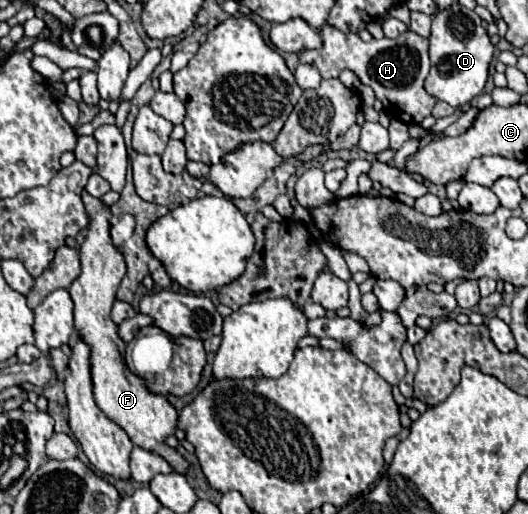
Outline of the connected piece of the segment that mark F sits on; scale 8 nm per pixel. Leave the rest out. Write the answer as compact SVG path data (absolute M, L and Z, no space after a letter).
M84 193L84 205L90 215L90 227L88 235L80 247L80 263L82 273L80 277L70 285L68 293L74 301L74 333L78 339L86 341L90 345L90 375L94 385L94 399L100 411L112 419L116 425L120 425L130 441L142 449L154 451L162 455L178 473L186 473L188 461L176 451L170 449L164 439L174 433L178 413L168 403L166 397L158 397L158 393L150 393L146 385L142 385L142 377L130 373L124 363L124 351L126 343L118 335L118 325L110 319L112 303L116 301L116 289L126 275L126 263L122 253L112 245L110 239L110 209L100 201Z

